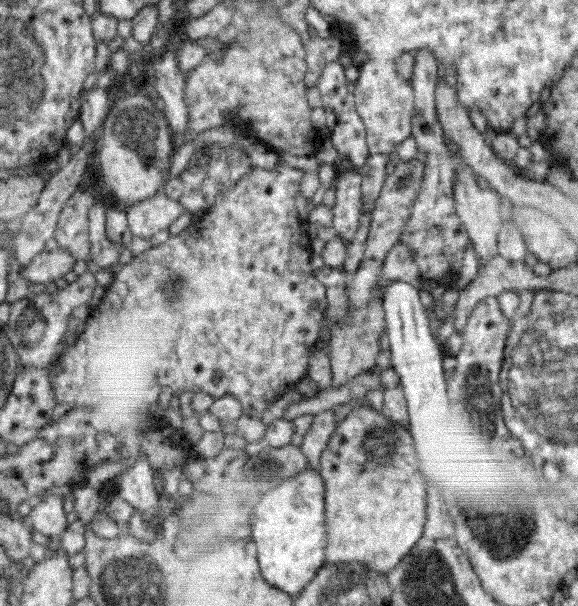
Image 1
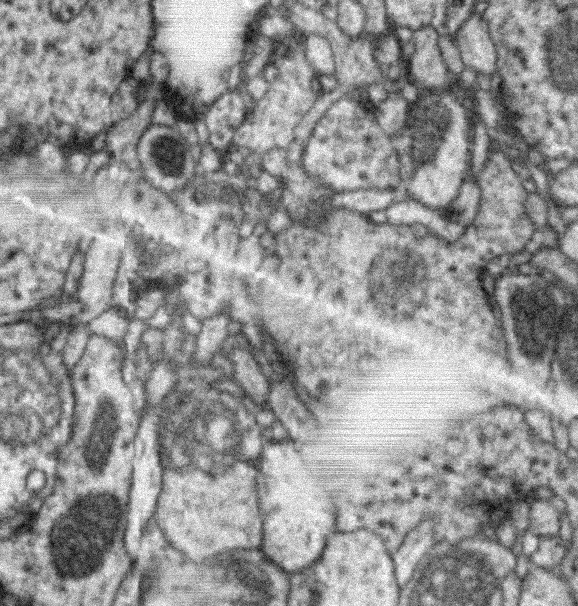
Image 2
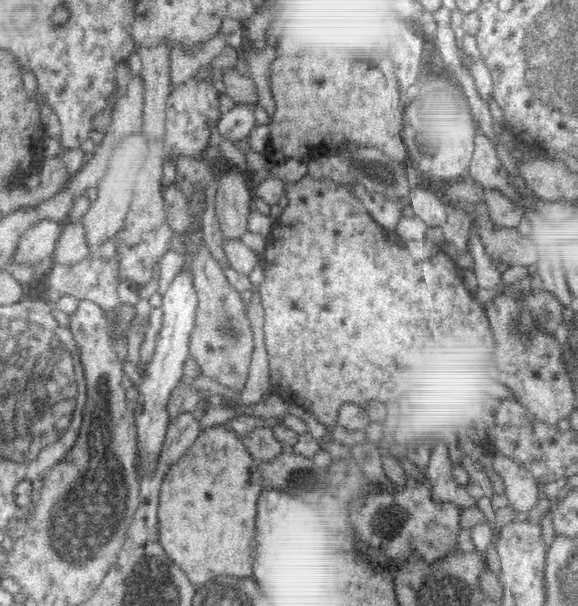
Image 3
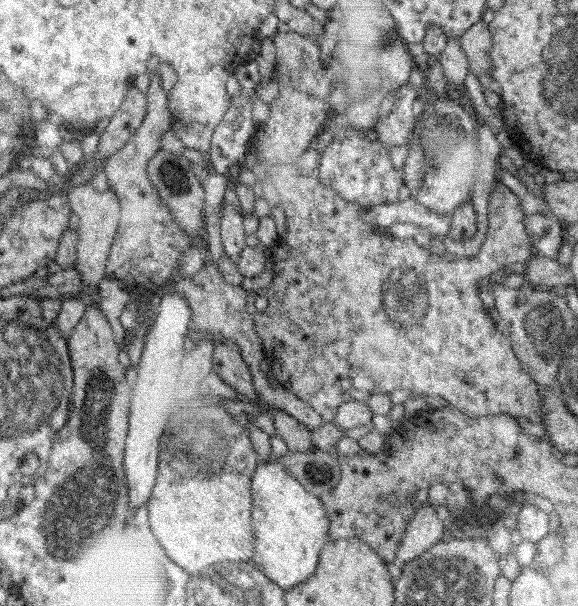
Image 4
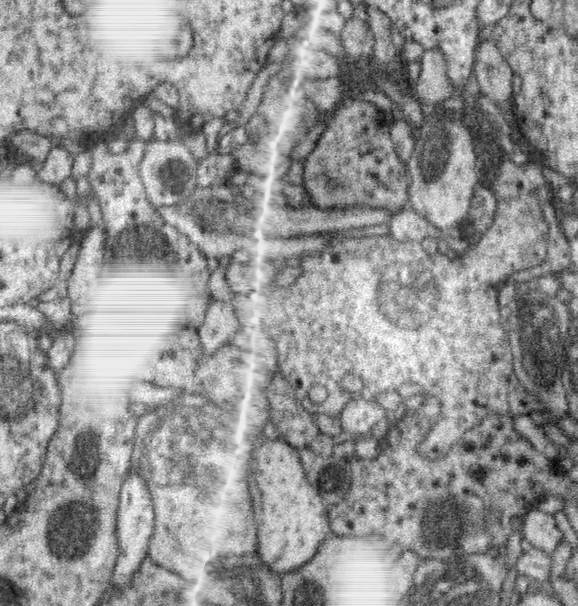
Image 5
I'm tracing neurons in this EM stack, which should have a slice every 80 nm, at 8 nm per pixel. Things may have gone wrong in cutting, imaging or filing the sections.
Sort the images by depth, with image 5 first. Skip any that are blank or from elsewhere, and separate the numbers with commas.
5, 2, 4, 1, 3

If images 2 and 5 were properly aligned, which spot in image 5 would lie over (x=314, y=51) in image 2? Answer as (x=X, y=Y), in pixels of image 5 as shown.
(x=321, y=62)

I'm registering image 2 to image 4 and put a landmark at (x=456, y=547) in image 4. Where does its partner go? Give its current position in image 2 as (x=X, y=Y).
(x=463, y=536)

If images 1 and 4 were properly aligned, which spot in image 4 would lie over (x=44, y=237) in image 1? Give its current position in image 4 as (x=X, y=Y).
(x=533, y=237)

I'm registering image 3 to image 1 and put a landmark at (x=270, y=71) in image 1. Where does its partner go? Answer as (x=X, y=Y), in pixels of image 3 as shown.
(x=310, y=84)

